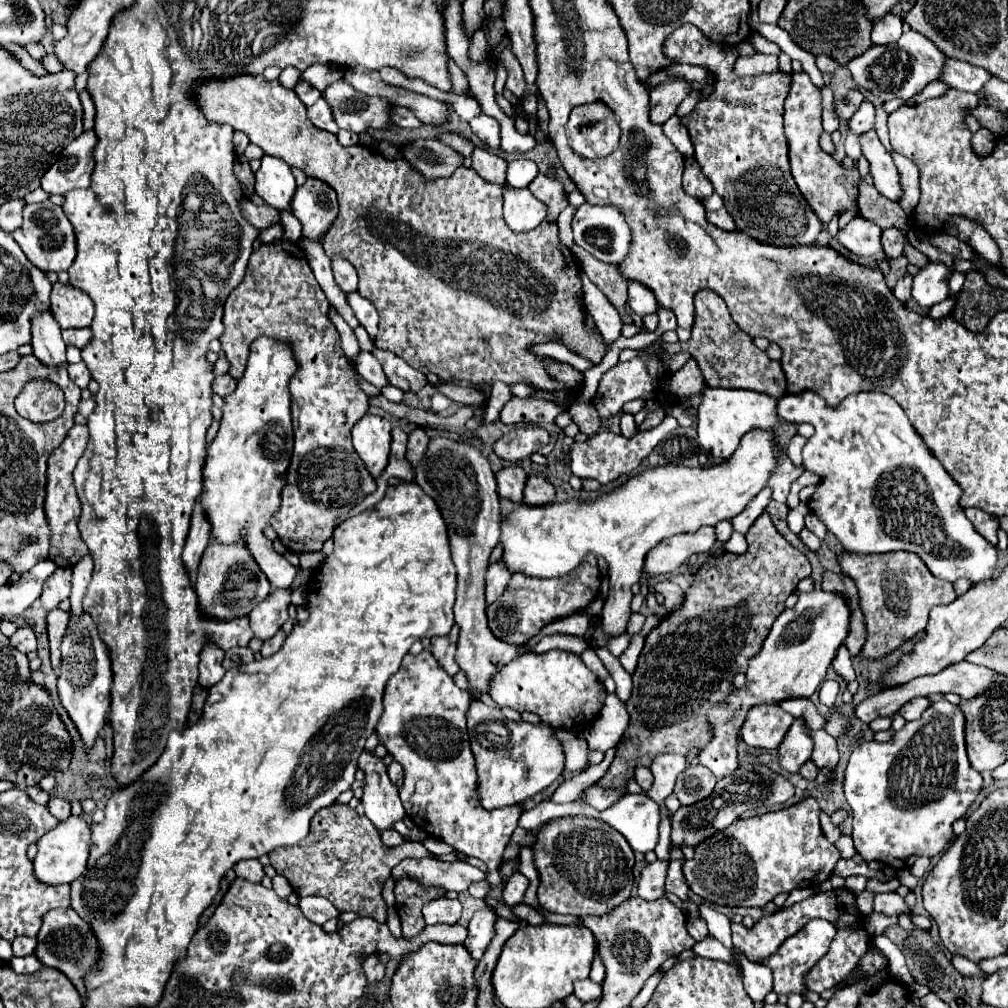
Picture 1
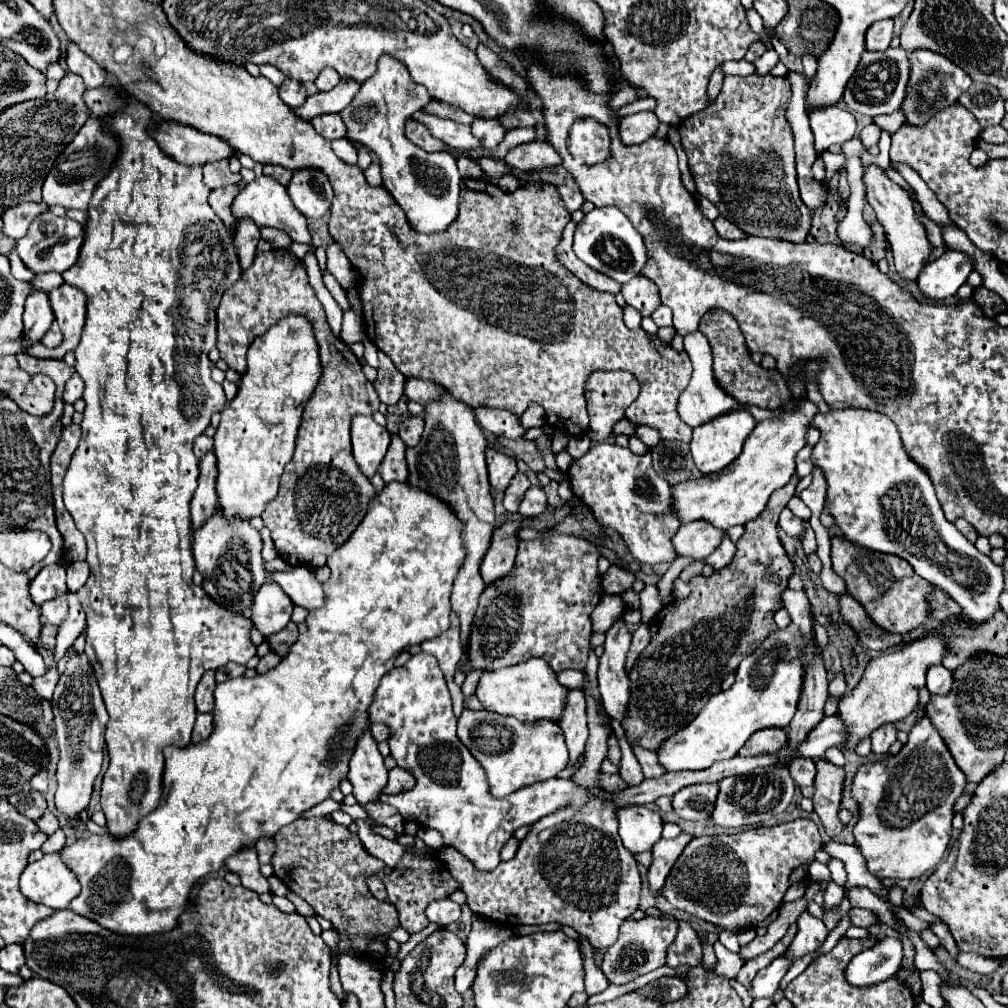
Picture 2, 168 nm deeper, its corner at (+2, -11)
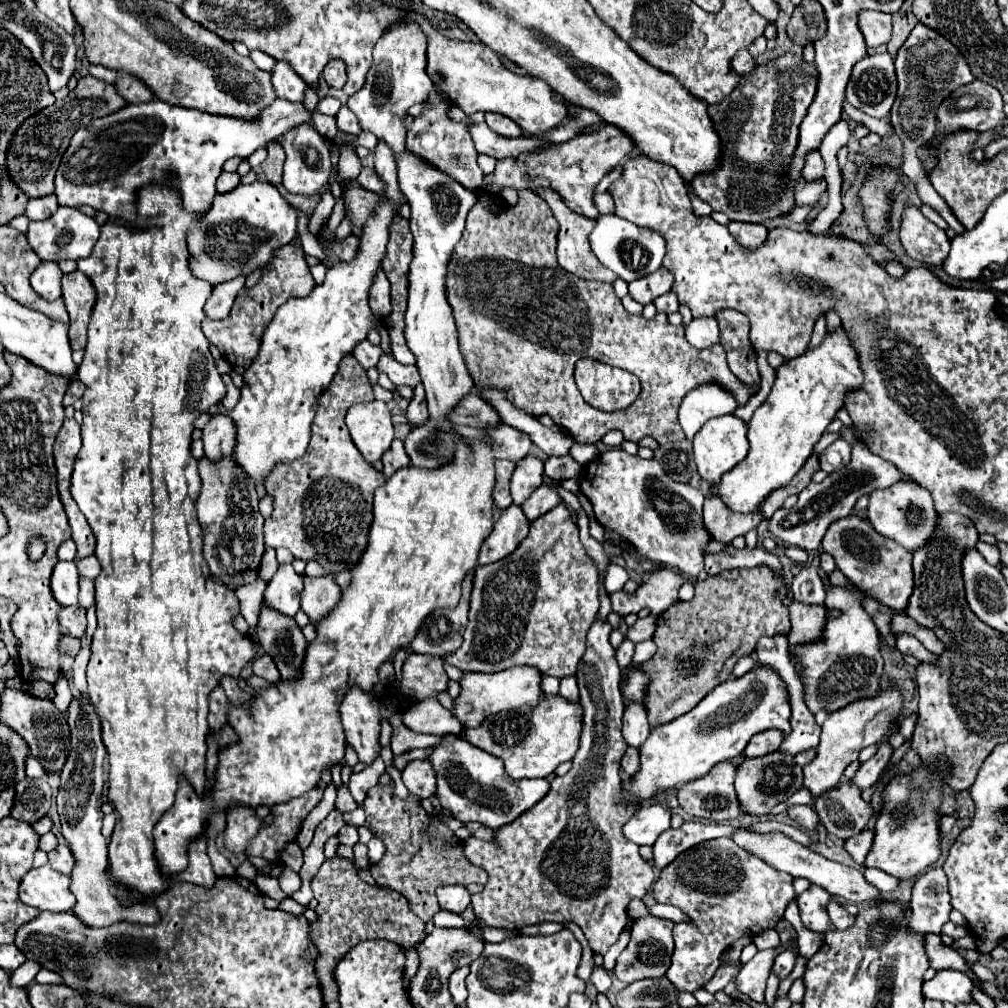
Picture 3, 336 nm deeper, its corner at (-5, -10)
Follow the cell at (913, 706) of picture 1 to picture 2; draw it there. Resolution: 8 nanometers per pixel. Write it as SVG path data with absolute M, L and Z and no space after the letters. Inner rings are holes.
M886 723L886 727L878 727L878 731L874 731L872 737L872 751L874 753L886 753L888 747L896 741L896 725L894 723Z

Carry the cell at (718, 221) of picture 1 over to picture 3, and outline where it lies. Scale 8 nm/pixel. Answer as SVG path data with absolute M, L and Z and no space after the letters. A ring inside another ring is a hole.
M729 222L731 236L745 248L757 250L767 240L767 228L763 224L747 224L747 222Z

